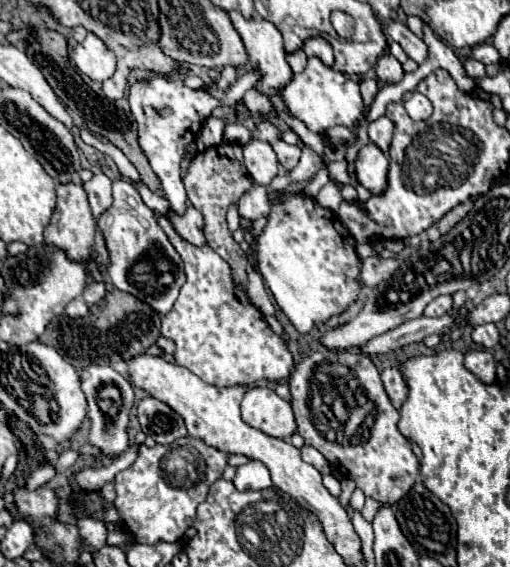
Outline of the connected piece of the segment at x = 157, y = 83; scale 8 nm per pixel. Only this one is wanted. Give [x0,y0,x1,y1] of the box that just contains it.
[127,74,219,212]

